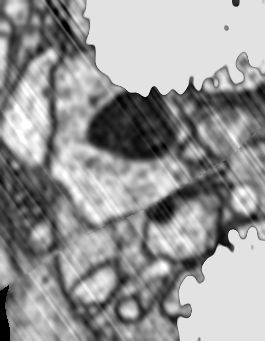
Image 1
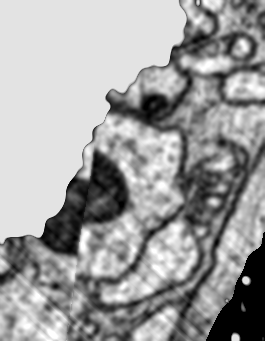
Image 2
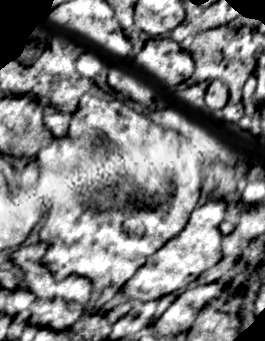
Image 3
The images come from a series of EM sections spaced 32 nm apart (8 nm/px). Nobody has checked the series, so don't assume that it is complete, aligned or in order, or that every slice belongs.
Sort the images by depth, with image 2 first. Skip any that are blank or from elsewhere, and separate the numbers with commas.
2, 1, 3

